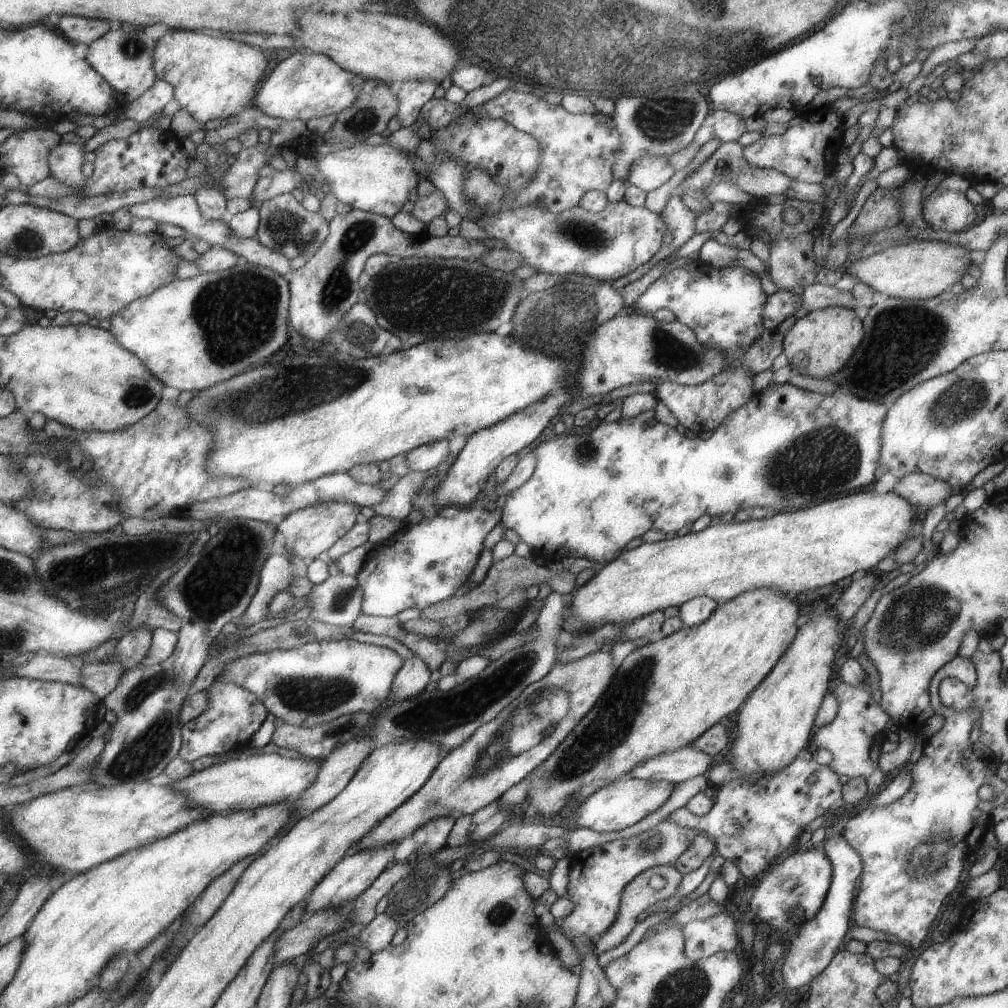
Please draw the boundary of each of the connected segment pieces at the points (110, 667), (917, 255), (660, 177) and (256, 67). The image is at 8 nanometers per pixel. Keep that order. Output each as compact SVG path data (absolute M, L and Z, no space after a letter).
M120 663L88 664L79 667L82 670L84 687L101 699L105 699L112 690L116 690L125 671Z
M915 241L909 244L886 247L878 253L852 262L846 268L846 274L858 278L860 282L874 289L880 294L888 295L896 299L930 299L942 292L949 291L951 287L961 281L963 274L973 263L971 252L966 248L955 246L946 242L937 241Z
M664 156L641 157L632 164L626 182L649 193L665 184L674 172L674 168Z
M172 32L156 42L152 66L158 79L174 87L174 96L181 108L204 125L215 118L226 119L249 111L257 113L254 96L268 73L268 58L260 48L252 48L226 36Z

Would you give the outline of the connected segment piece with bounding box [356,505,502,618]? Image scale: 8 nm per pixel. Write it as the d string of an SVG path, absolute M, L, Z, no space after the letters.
M480 505L462 508L455 513L439 515L432 519L424 518L412 528L404 528L394 534L386 543L375 546L365 561L362 571L356 576L363 589L364 599L361 613L375 617L397 616L400 612L417 608L420 611L428 606L447 600L457 594L472 575L483 552L486 536L501 522L502 509L489 512Z

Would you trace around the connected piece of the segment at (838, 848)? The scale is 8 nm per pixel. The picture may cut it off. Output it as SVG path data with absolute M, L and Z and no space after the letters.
M840 827L830 831L821 845L833 869L831 886L824 905L812 919L800 923L796 934L791 935L787 942L790 952L786 956L782 972L784 982L790 990L808 985L814 980L830 964L850 930L850 916L856 898L856 880L862 875L864 864L860 854L847 842L839 829Z

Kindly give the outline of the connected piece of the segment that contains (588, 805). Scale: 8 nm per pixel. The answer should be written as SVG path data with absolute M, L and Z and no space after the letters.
M629 776L619 778L597 789L578 806L575 827L585 827L596 833L614 833L629 828L654 813L672 795L674 784L665 781L648 781Z

